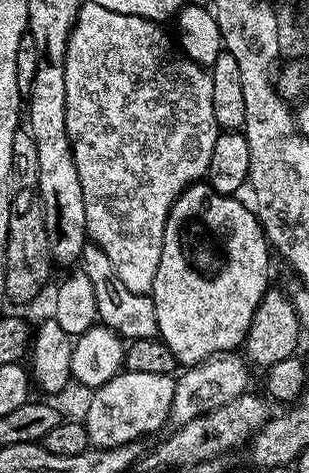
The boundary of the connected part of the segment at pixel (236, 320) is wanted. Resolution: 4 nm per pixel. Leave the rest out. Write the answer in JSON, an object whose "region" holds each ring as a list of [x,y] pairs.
{"region":[[[206,181],[191,183],[186,190],[176,198],[170,213],[166,217],[166,229],[162,241],[162,261],[158,261],[158,274],[154,276],[154,285],[151,289],[152,300],[154,301],[154,313],[158,313],[158,338],[163,341],[174,353],[177,364],[185,368],[194,367],[197,363],[205,363],[214,355],[232,353],[243,344],[248,338],[250,321],[254,317],[254,309],[258,309],[258,301],[262,301],[264,292],[269,290],[268,283],[268,251],[270,255],[270,244],[264,238],[264,229],[260,226],[260,220],[256,218],[255,210],[244,203],[239,203],[236,195],[223,195],[216,193]]]}

